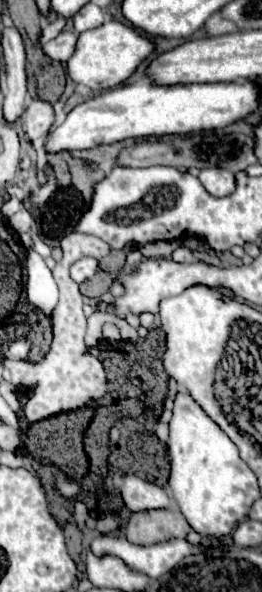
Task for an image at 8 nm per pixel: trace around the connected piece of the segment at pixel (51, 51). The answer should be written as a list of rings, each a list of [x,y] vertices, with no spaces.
[[[62,31],[58,37],[54,37],[52,41],[44,43],[44,45],[42,45],[42,51],[44,51],[46,57],[64,63],[66,59],[70,59],[70,51],[74,51],[74,39],[76,39],[76,37],[78,37],[76,33]]]

